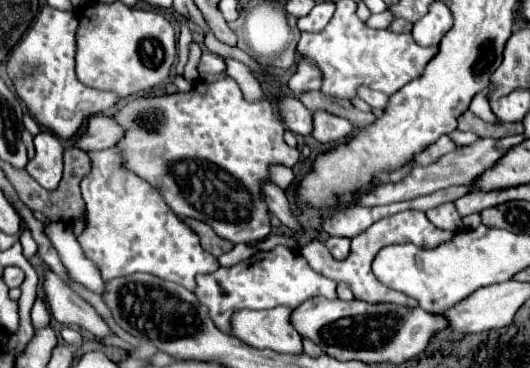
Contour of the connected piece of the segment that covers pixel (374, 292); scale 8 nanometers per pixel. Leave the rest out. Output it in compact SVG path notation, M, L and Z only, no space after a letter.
M405 210L405 212L399 212L399 214L393 214L393 216L387 216L379 222L375 222L371 228L367 228L365 232L357 234L353 240L351 240L351 252L345 260L335 260L327 246L319 240L313 240L309 244L305 244L299 252L301 256L307 260L307 264L319 272L321 276L325 278L331 278L335 282L349 282L353 294L357 300L365 300L365 302L397 302L401 306L416 307L417 300L411 298L411 296L405 296L400 292L394 291L383 286L371 272L371 262L373 258L377 256L377 252L387 246L387 244L395 244L395 242L413 242L417 246L425 246L425 248L433 248L441 242L447 242L449 238L453 236L453 232L443 232L439 228L435 228L427 218L425 218L425 212L421 210Z

